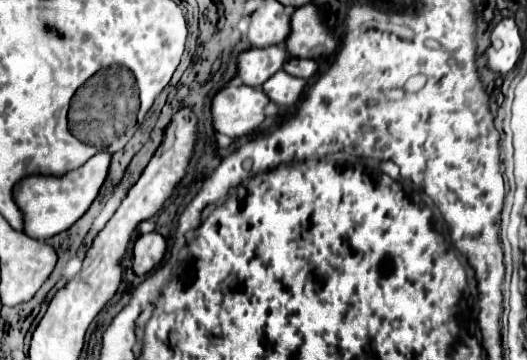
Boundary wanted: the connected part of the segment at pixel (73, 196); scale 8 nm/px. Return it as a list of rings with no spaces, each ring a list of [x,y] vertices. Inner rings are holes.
[[[104,151],[96,153],[80,169],[68,173],[68,177],[26,177],[26,181],[20,181],[20,185],[16,185],[16,203],[20,209],[24,209],[24,217],[28,217],[28,235],[34,239],[50,239],[70,229],[96,199],[100,187],[108,177],[110,161],[112,155]]]

